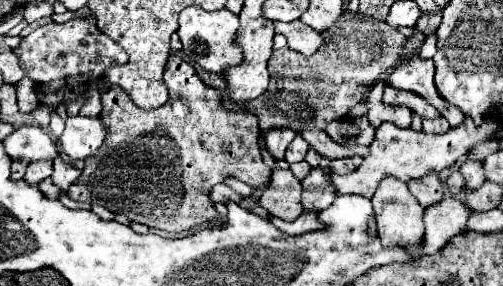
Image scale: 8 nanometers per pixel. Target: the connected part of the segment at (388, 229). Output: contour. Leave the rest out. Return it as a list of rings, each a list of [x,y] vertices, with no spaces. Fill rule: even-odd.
[[[388,175],[380,181],[378,191],[372,197],[374,209],[376,209],[376,221],[378,221],[378,233],[384,241],[384,245],[400,245],[406,247],[408,253],[416,253],[416,257],[420,255],[420,241],[424,235],[424,209],[422,205],[416,201],[416,197],[408,191],[404,181],[398,181],[396,177]]]

